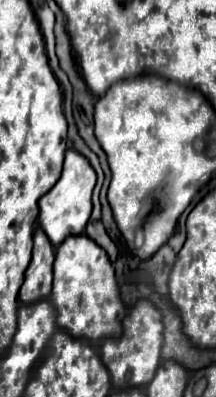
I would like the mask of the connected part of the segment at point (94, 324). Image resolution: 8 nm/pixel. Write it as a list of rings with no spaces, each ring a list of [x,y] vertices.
[[[86,233],[70,235],[58,245],[56,261],[54,261],[54,289],[52,289],[50,299],[52,299],[52,305],[56,307],[58,327],[66,329],[72,337],[86,337],[90,341],[104,341],[106,337],[120,335],[120,323],[126,315],[126,309],[124,309],[124,303],[118,293],[114,267],[108,259],[106,251],[96,241],[92,241]]]

